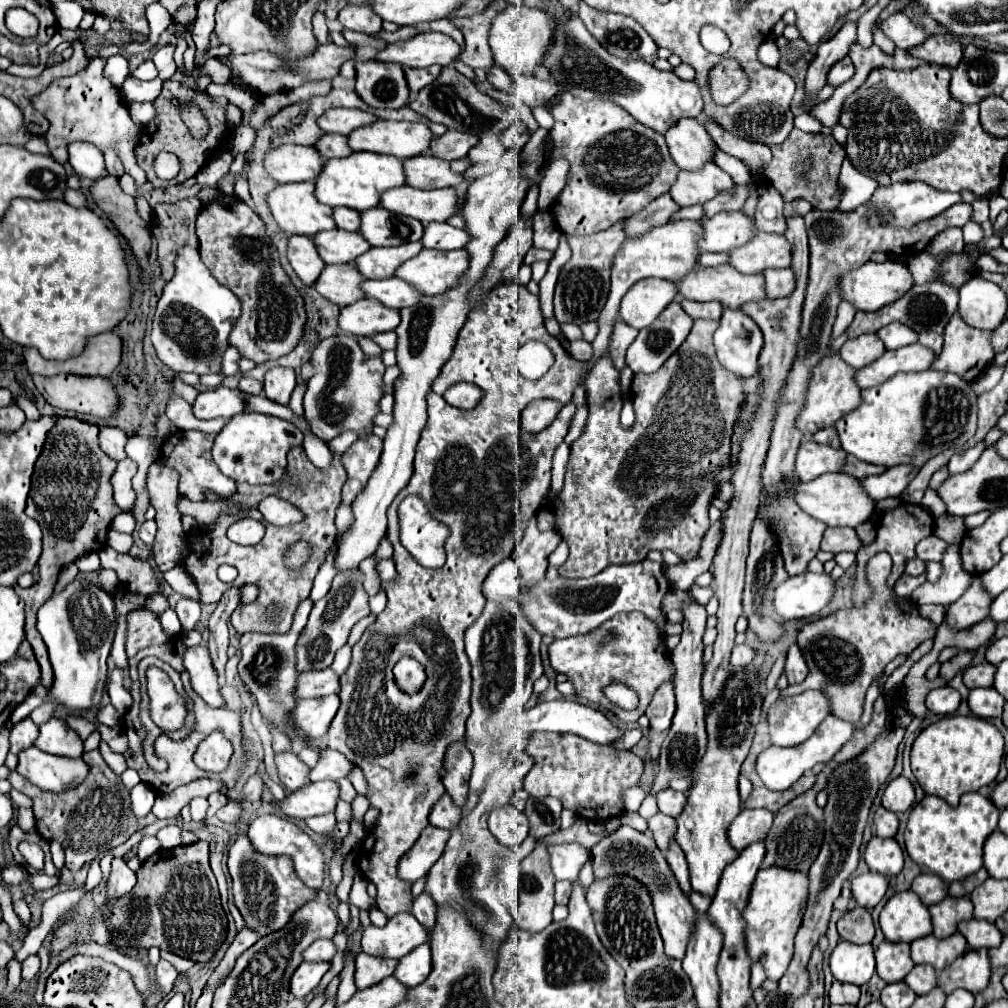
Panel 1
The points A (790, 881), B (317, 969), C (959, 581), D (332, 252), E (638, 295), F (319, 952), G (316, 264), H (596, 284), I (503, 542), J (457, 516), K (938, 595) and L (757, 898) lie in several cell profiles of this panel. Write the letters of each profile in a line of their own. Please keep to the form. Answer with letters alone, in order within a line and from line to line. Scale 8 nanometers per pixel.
A L
B
C K
D
E
F
G
H
I J

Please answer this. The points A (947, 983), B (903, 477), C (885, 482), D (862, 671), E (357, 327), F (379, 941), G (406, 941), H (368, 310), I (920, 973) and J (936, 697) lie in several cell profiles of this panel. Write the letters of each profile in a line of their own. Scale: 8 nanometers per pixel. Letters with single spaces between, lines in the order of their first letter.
A
B C
D
E H
F G
I
J

